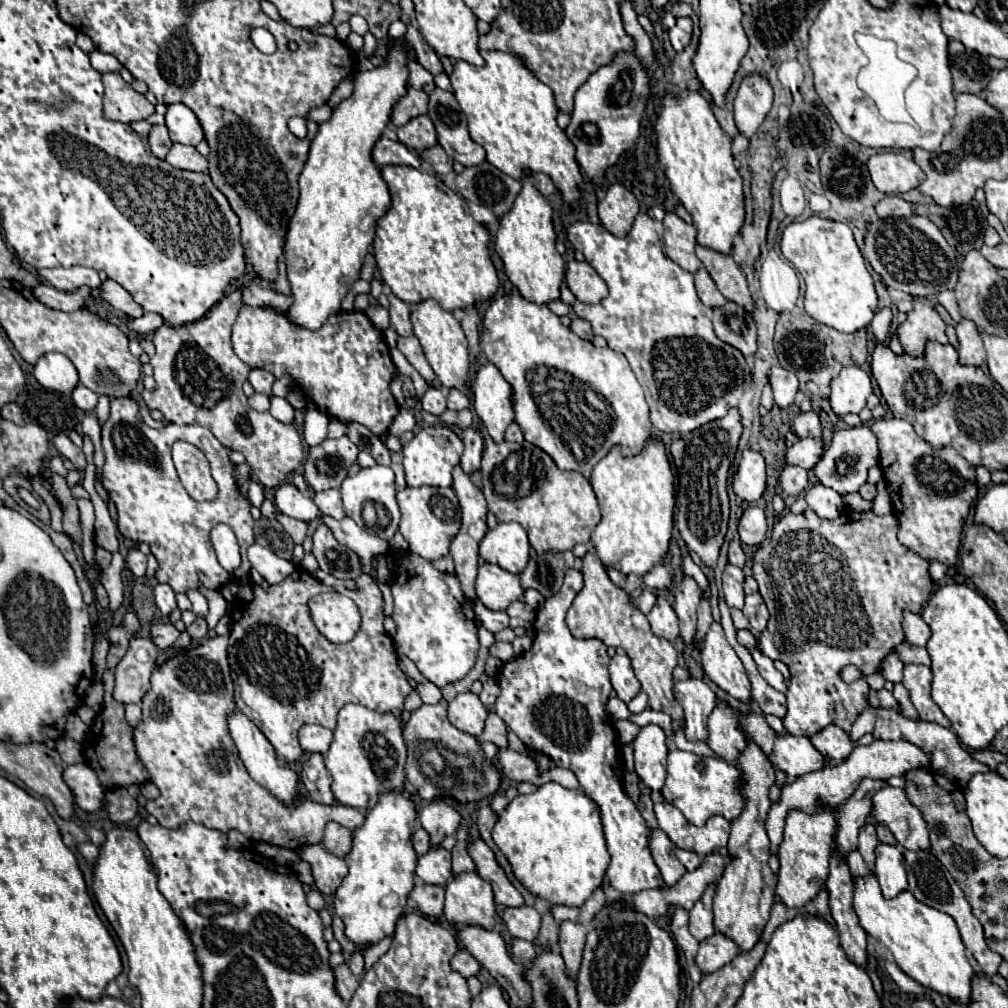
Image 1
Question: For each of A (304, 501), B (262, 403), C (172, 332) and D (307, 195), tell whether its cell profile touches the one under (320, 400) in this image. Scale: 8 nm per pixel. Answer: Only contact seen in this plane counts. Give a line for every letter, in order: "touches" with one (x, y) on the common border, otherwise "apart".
A: apart
B: apart
C: touches (231, 340)
D: touches (310, 329)

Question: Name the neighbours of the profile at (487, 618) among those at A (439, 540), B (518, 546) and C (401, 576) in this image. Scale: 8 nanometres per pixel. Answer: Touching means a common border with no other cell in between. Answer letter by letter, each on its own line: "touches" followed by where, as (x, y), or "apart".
A: apart
B: apart
C: touches (475, 614)

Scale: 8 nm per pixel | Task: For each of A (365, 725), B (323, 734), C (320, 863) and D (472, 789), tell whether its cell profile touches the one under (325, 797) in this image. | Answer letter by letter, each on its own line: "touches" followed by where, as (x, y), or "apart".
A: touches (331, 779)
B: touches (316, 752)
C: apart
D: apart

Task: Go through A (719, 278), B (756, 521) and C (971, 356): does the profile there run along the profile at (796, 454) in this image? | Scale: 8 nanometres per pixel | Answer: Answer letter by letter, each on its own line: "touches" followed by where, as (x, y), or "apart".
A: apart
B: apart
C: apart

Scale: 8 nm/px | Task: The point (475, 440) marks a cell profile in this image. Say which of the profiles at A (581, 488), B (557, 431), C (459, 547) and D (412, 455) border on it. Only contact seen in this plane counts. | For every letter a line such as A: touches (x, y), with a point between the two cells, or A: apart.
A: touches (481, 455)
B: apart
C: touches (464, 469)
D: touches (463, 450)

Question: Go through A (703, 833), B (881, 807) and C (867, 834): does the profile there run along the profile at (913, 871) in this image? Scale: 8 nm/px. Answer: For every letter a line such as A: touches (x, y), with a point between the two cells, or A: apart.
A: apart
B: touches (915, 849)
C: apart

